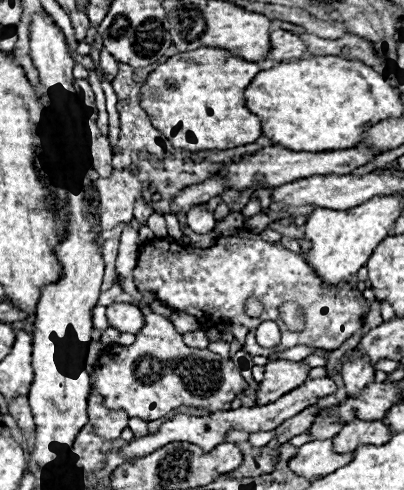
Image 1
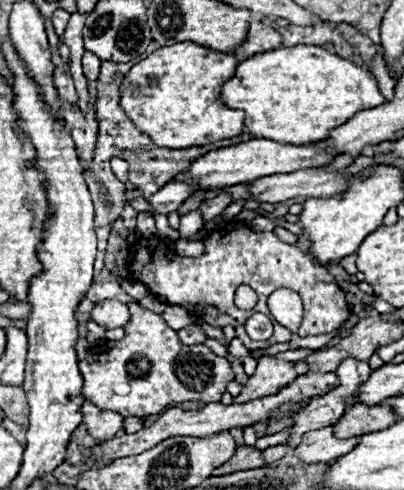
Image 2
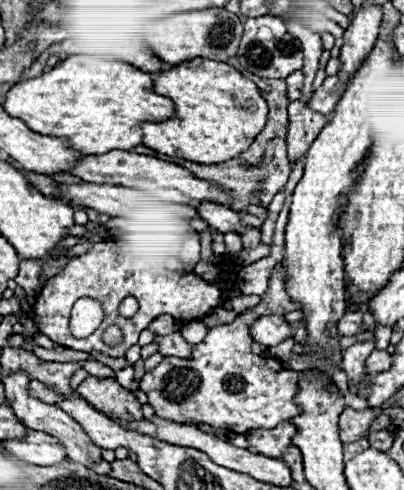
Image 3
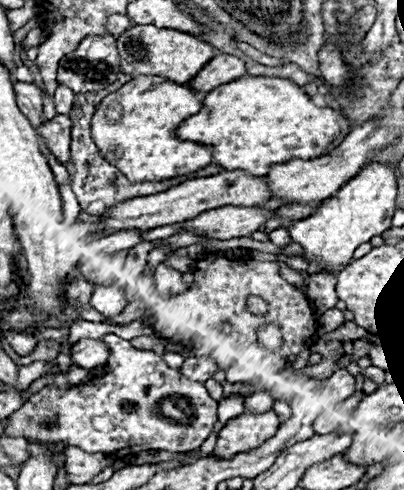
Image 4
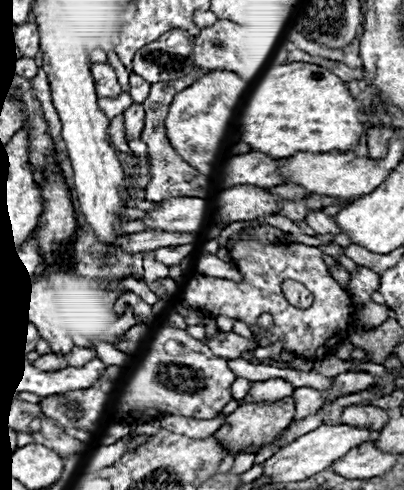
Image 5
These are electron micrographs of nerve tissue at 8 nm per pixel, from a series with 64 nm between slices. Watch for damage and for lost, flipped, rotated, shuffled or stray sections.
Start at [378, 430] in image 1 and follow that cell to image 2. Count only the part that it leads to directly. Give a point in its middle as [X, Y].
[361, 418]

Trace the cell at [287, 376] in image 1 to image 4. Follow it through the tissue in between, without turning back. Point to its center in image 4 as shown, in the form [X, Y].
[247, 432]

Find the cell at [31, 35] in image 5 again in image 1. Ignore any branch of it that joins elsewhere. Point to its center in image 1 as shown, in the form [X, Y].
[8, 13]

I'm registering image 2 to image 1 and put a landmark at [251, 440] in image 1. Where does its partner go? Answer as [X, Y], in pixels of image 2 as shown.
[246, 432]

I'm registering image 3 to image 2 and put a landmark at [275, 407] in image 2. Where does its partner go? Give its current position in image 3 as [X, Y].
[96, 416]

